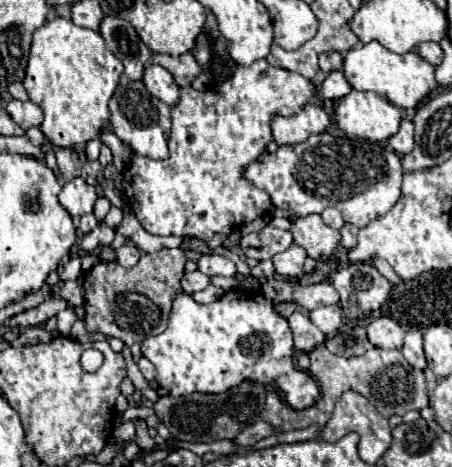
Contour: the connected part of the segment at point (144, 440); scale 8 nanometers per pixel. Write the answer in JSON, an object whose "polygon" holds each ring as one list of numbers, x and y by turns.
{"polygon":[[136,421,136,443,140,445,140,449,142,451,152,451,154,449,154,441,152,441,152,437,148,435,148,431,146,431,146,421]]}

